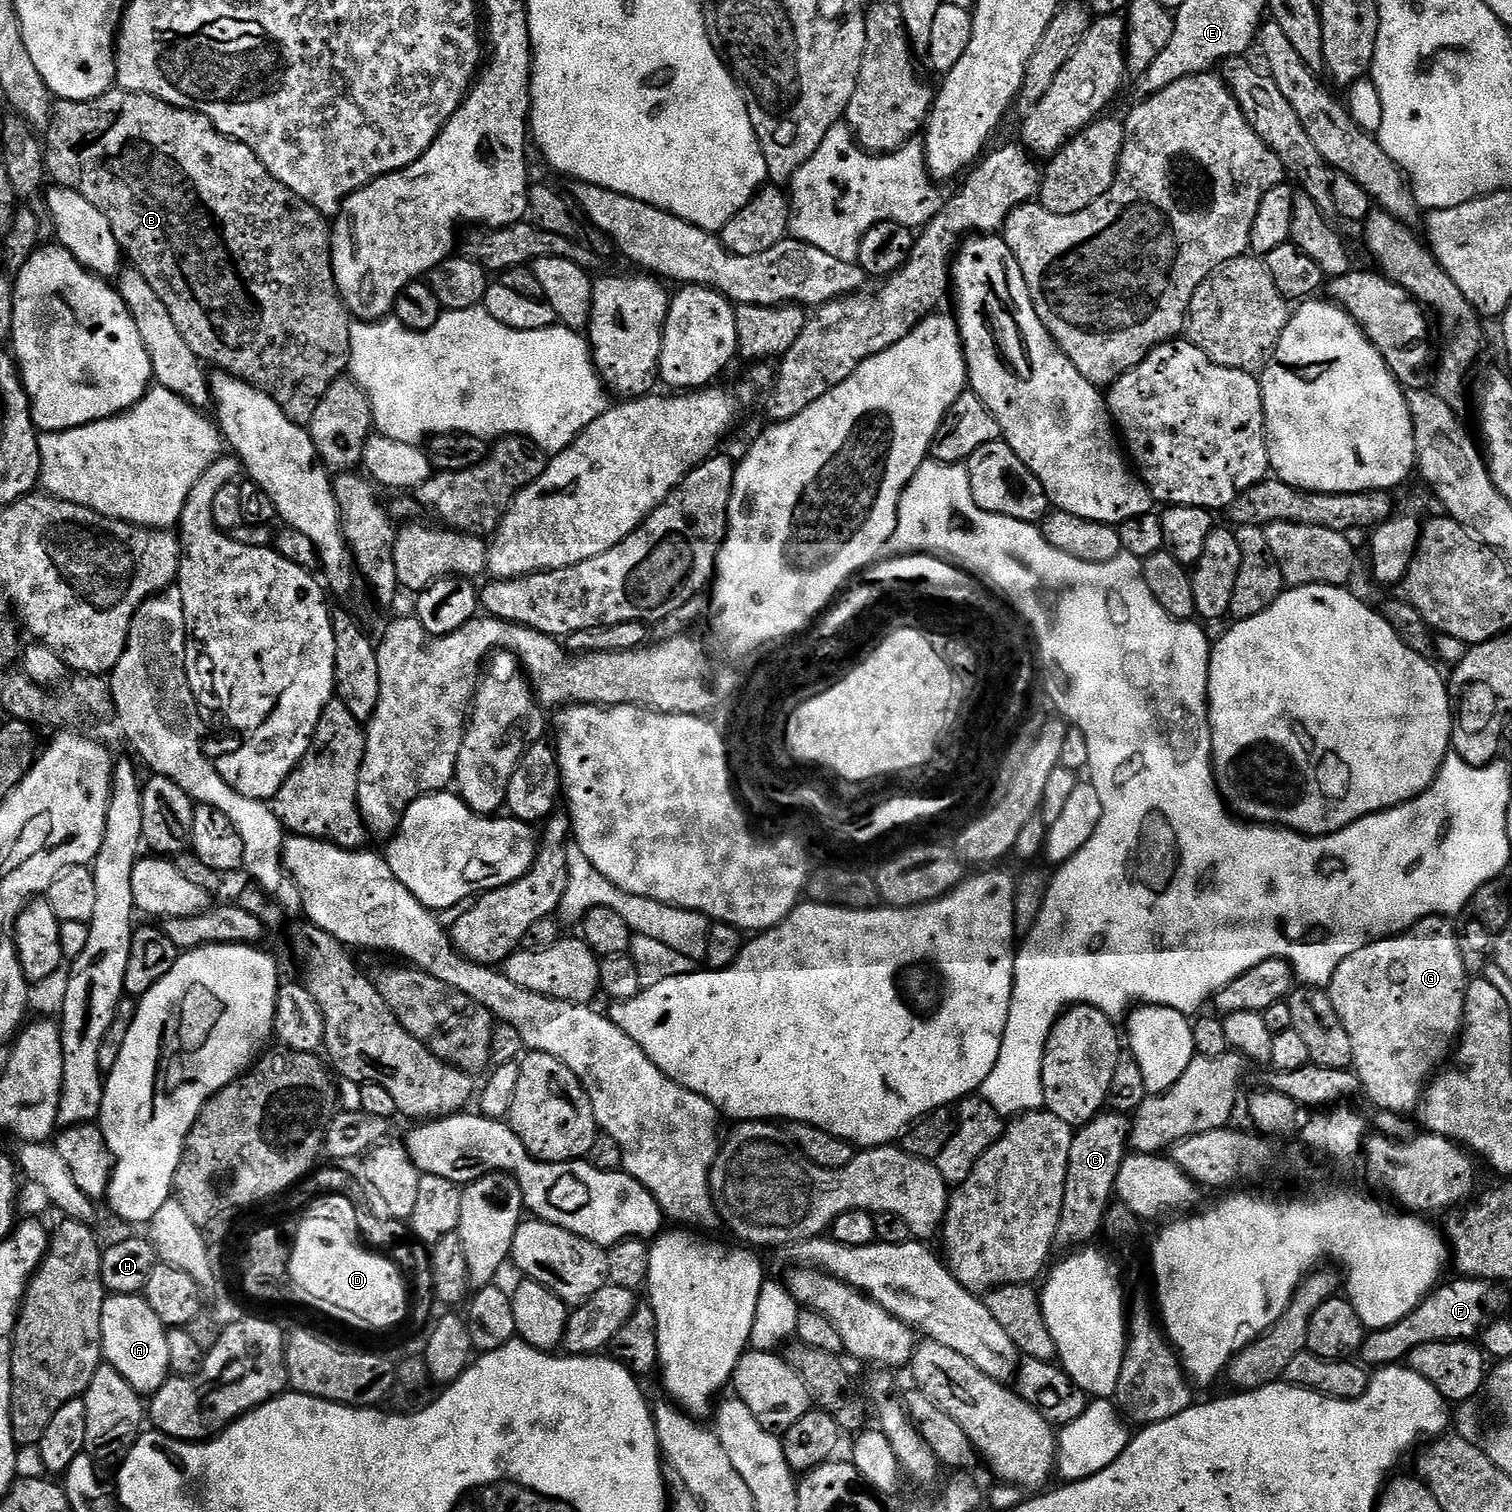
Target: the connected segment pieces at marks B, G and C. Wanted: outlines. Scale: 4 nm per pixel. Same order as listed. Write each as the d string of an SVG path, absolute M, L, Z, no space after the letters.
M116 86L93 100L57 99L52 106L52 119L48 121L46 135L48 137L43 137L42 147L47 179L53 185L82 194L86 202L102 210L127 263L136 268L138 274L146 278L154 294L162 298L166 310L170 310L170 318L174 318L174 326L178 326L182 338L186 338L186 346L194 350L196 357L205 365L213 364L213 369L229 372L231 376L253 384L255 388L274 398L282 414L286 414L286 418L290 418L295 424L311 425L314 410L318 410L318 402L322 402L322 394L330 390L339 376L345 375L352 353L350 330L354 320L340 297L334 278L332 230L326 217L314 206L310 206L310 202L298 198L294 190L282 186L282 182L278 182L278 178L274 178L274 174L266 170L266 166L260 161L258 154L250 150L250 146L223 136L210 122L210 118L191 112L188 108L175 108L150 94L126 92Z
M1427 916L1398 936L1362 946L1362 950L1350 954L1350 958L1334 970L1334 978L1326 991L1330 1002L1334 1002L1334 1010L1338 1010L1338 1018L1342 1018L1342 1026L1346 1026L1346 1034L1350 1034L1352 1068L1360 1080L1363 1095L1368 1095L1382 1111L1410 1114L1417 1111L1426 1085L1459 1041L1469 979L1470 973L1458 946L1456 925L1443 916Z
M1105 1110L1089 1124L1075 1129L1070 1146L1070 1162L1066 1166L1066 1190L1062 1194L1062 1218L1058 1222L1056 1244L1088 1246L1099 1232L1103 1233L1108 1210L1114 1200L1116 1179L1123 1160L1130 1152L1128 1135L1132 1121L1123 1112Z

